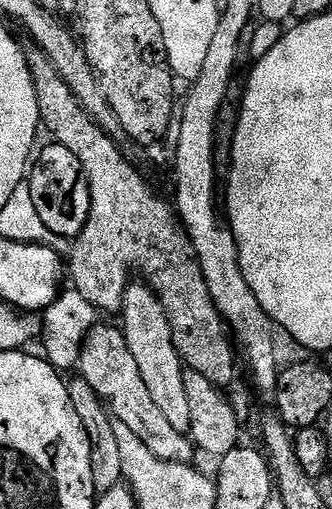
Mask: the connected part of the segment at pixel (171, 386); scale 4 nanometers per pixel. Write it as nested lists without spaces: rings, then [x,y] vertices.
[[[142,281],[131,282],[122,298],[120,318],[120,330],[126,337],[128,353],[132,353],[132,358],[140,368],[140,377],[148,394],[152,401],[156,401],[160,413],[164,413],[164,421],[168,421],[172,429],[176,429],[176,433],[186,435],[190,430],[192,417],[188,410],[188,397],[184,394],[184,364],[178,356],[178,350],[174,348],[164,307],[154,296],[154,290]]]

